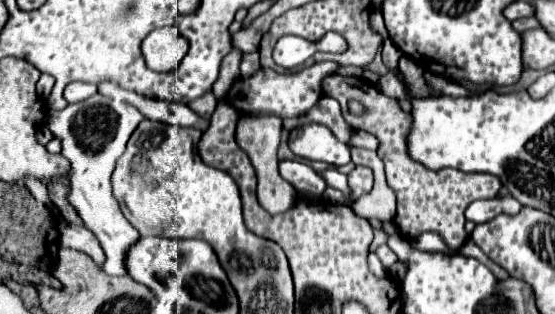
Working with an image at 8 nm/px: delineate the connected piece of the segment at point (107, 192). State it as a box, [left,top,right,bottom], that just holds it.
[44,94,144,274]

